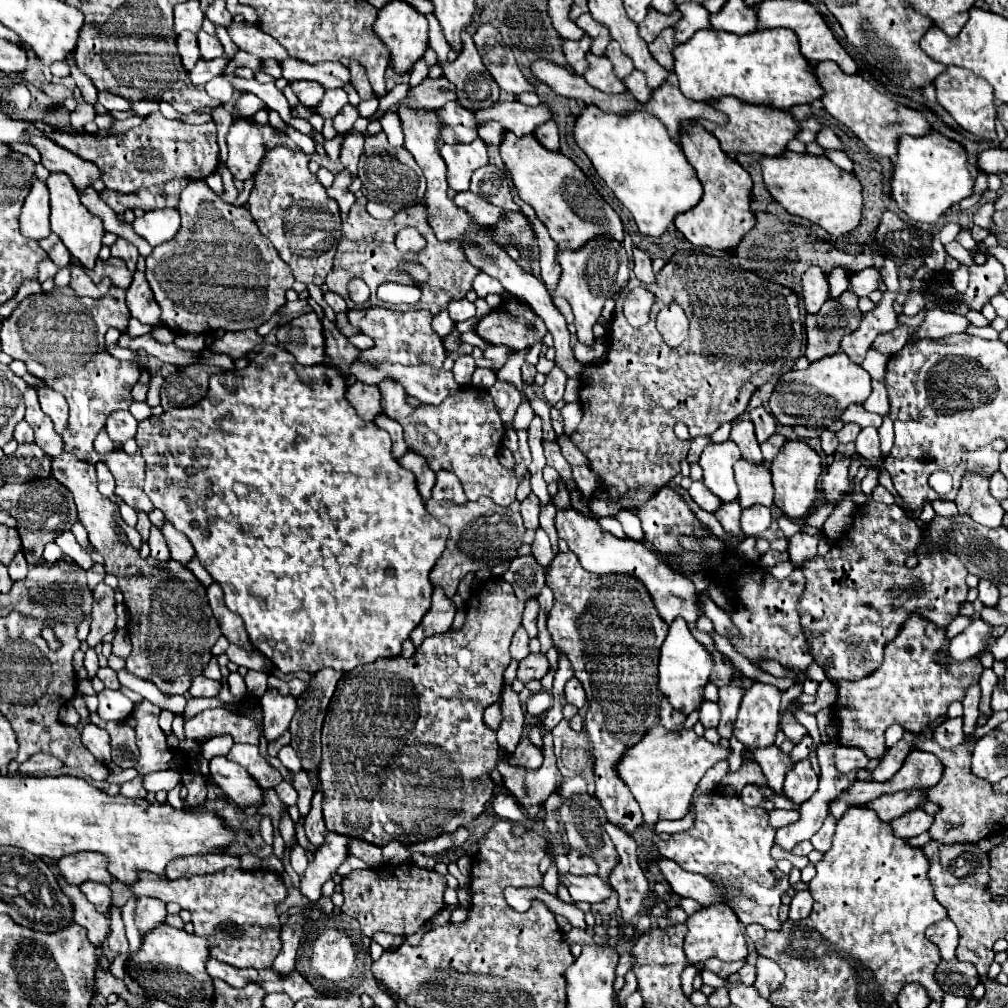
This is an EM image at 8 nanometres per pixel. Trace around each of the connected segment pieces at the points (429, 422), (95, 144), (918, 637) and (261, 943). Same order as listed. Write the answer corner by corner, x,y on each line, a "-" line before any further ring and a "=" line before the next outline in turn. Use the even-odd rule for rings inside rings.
383,381
379,389
383,397
383,413
403,427
409,449
425,455
433,471
453,471
459,477
469,501
475,501
481,495
487,495
505,507
515,501
515,489
519,485
517,475
513,469
505,469
499,463
499,449
507,429
485,389
465,385
453,397
447,397
441,405
419,407
411,407
405,401
405,391
401,385
397,385
397,381
=
183,121
173,123
173,133
163,135
157,145
145,147
145,135
137,129
125,135
111,137
89,137
89,135
69,135
55,133
49,135
61,147
71,153
93,161
101,169
101,179
107,189
119,193
135,193
143,187
163,185
165,181
183,177
183,179
207,179
219,167
219,145
217,145
217,125
211,121
207,125
185,125
=
911,613
897,637
885,643
885,659
877,671
861,681
833,681
837,687
833,717
839,725
839,743
845,747
861,747
871,759
881,757
887,727
897,723
909,733
923,733
931,721
947,713
953,701
963,701
965,691
979,683
983,665
977,657
953,661
947,647
949,637
945,635
945,627
-
935,657
945,657
947,667
937,663
=
225,869
213,875
193,875
187,879
165,879
153,873
141,873
139,881
129,885
131,893
137,897
155,897
165,903
175,901
191,913
195,935
205,937
209,951
211,947
217,953
211,957
239,967
239,969
267,969
273,965
277,953
281,951
281,923
277,915
277,905
285,901
287,889
277,873
255,869
-
215,889
215,895
211,891

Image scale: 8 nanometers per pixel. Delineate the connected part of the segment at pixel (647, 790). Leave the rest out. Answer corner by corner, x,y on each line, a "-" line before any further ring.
655,725
635,747
627,749
617,765
619,777
631,789
639,801
645,823
657,823
663,819
681,819
687,815
691,795
701,777
723,759
731,757
731,747
713,745
705,737
697,737
693,729
667,731
663,725

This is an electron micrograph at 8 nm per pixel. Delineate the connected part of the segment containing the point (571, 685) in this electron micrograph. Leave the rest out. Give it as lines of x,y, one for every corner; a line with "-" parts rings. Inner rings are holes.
571,677
567,683
565,683
565,697
567,697
567,703
571,703
571,705
575,705
575,707
585,707
585,691
583,691
583,687
581,687
581,683
575,679
575,677

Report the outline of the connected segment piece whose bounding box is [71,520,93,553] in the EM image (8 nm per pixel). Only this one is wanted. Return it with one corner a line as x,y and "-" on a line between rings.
78,520
73,527
71,528
71,532
74,534
76,540
80,544
80,546
87,552
90,553
93,546
88,541
87,532
82,525
81,521

